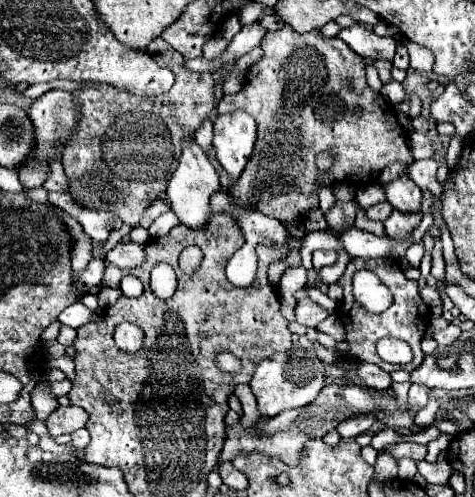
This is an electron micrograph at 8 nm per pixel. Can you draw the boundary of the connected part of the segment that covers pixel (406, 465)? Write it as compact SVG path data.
M401 458L401 460L397 462L397 466L399 466L399 478L413 480L413 476L417 474L417 464L415 464L415 460L411 460L411 458Z

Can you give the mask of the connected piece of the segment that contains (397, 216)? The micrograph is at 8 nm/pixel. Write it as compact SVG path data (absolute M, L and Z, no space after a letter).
M393 210L391 216L383 222L385 224L385 232L391 238L405 238L423 218L423 212L399 212Z

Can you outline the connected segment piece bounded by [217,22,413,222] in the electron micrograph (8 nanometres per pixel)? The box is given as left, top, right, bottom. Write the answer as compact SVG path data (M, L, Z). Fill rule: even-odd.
M285 22L279 30L269 30L269 32L265 34L265 38L263 38L263 42L261 42L261 48L263 48L265 54L263 54L263 58L261 58L255 66L249 68L249 72L247 72L247 80L249 80L249 82L245 82L243 88L241 88L241 92L237 92L235 96L233 96L233 94L231 94L231 96L223 96L221 102L219 102L219 106L217 106L219 114L243 110L243 112L251 114L251 116L257 120L257 124L259 124L257 146L255 146L255 150L253 150L253 154L251 154L251 158L249 158L249 164L245 166L241 178L239 178L239 180L233 184L233 188L231 188L231 194L235 194L235 196L239 198L239 202L247 202L247 204L255 206L255 210L263 210L263 214L271 214L273 218L279 218L281 222L289 222L289 220L293 220L293 218L305 218L307 212L309 212L311 208L317 206L317 192L315 192L315 190L317 190L321 184L335 184L335 182L367 184L367 182L375 180L375 178L379 176L379 172L381 172L387 164L391 164L391 162L403 162L403 164L411 164L411 162L413 162L413 154L411 154L411 150L409 150L409 146L407 146L407 132L403 130L403 126L401 126L401 122L399 122L395 110L391 108L391 104L389 104L379 92L373 92L373 90L369 88L367 78L365 78L365 66L367 66L365 60L359 58L359 54L355 54L345 42L341 42L339 38L327 38L327 36L323 36L319 28L315 28L315 30L307 32L307 34L297 34L297 32ZM347 78L351 78L351 88L353 88L355 92L349 92L349 90L347 90ZM355 104L359 104L359 106L363 108L363 116L361 116L361 118L357 118L355 112L353 112L353 106L355 106ZM321 152L333 154L333 156L335 156L335 166L339 166L339 170L321 172L321 170L317 168L317 162L315 162L315 160L317 160L317 154L321 154Z

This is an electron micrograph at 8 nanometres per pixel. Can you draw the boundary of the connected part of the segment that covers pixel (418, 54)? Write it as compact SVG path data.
M407 42L405 48L409 52L409 62L413 70L425 70L425 72L431 70L431 52L429 50L423 50L421 46L413 42Z

